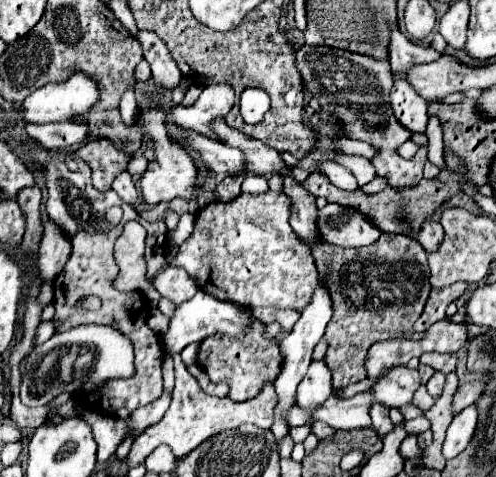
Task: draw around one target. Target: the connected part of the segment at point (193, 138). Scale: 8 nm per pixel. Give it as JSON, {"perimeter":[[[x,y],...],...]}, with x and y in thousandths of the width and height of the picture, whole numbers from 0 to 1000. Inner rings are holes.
{"perimeter":[[[373,273],[373,285],[381,289],[389,314],[401,319],[401,327],[409,331],[409,340],[421,348],[425,361],[450,361],[488,386],[498,365],[498,340],[482,310],[466,310],[450,298],[421,294],[389,273]]]}

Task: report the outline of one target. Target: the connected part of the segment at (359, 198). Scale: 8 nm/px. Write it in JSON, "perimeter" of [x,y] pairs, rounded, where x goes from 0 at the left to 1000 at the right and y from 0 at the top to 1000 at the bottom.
{"perimeter":[[[897,352],[885,365],[885,377],[853,377],[845,390],[837,394],[817,394],[817,398],[792,398],[792,394],[776,394],[772,403],[756,407],[756,411],[740,411],[728,398],[716,403],[700,403],[688,398],[679,390],[671,390],[663,382],[663,373],[655,365],[627,365],[611,390],[639,415],[655,415],[659,423],[675,423],[688,432],[704,432],[716,440],[728,440],[728,449],[736,449],[736,457],[744,457],[744,465],[752,465],[768,486],[792,486],[792,491],[833,491],[845,486],[849,470],[869,457],[869,449],[909,411],[917,411],[921,403],[929,403],[929,386],[921,377],[921,369]]]}

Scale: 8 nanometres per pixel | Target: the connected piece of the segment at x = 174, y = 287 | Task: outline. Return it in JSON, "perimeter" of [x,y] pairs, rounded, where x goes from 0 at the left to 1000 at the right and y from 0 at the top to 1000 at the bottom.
{"perimeter":[[[333,558],[325,570],[313,574],[304,595],[325,621],[349,629],[357,642],[389,625],[389,616],[401,608],[397,591],[357,558]]]}

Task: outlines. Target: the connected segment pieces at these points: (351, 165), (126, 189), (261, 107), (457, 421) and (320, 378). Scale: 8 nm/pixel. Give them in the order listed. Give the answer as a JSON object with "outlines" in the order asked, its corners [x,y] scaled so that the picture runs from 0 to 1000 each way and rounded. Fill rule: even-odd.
{"outlines":[[[[683,323],[683,340],[716,365],[716,373],[720,373],[724,390],[744,386],[744,382],[756,373],[752,344],[748,344],[740,331],[732,331],[732,327],[728,327],[728,335],[716,335],[716,327],[704,327],[704,323]]],[[[244,361],[244,365],[228,377],[228,390],[224,390],[224,394],[228,394],[228,398],[240,407],[240,415],[244,415],[248,423],[256,423],[256,428],[276,428],[276,423],[284,423],[280,403],[276,403],[276,394],[272,394],[268,373],[264,373],[260,361]]],[[[498,184],[486,197],[486,243],[498,260],[518,260],[530,252],[530,239],[542,231],[542,201],[534,189]]],[[[942,851],[913,876],[909,893],[901,897],[901,918],[893,931],[897,964],[909,964],[938,943],[938,935],[950,927],[958,910],[958,889],[962,889],[962,851]]],[[[631,755],[623,763],[619,784],[603,801],[603,813],[599,813],[599,851],[607,851],[611,860],[635,860],[667,826],[671,826],[667,780],[663,780],[655,755]]]]}

